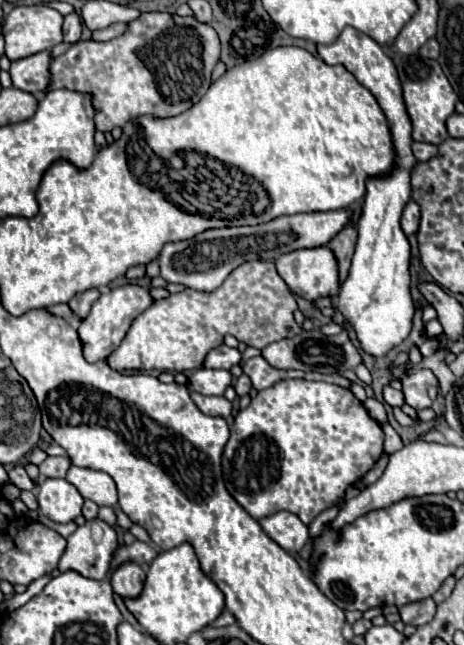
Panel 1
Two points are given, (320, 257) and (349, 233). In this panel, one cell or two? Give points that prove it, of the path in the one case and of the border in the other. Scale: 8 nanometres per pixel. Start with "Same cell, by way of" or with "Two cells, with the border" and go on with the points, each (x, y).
Two cells, with the border (328, 246), (332, 250), (332, 253), (334, 253), (338, 264), (340, 287)

